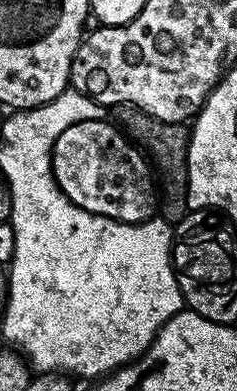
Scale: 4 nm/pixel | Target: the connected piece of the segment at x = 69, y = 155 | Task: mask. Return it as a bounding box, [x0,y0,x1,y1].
[53,118,159,222]

